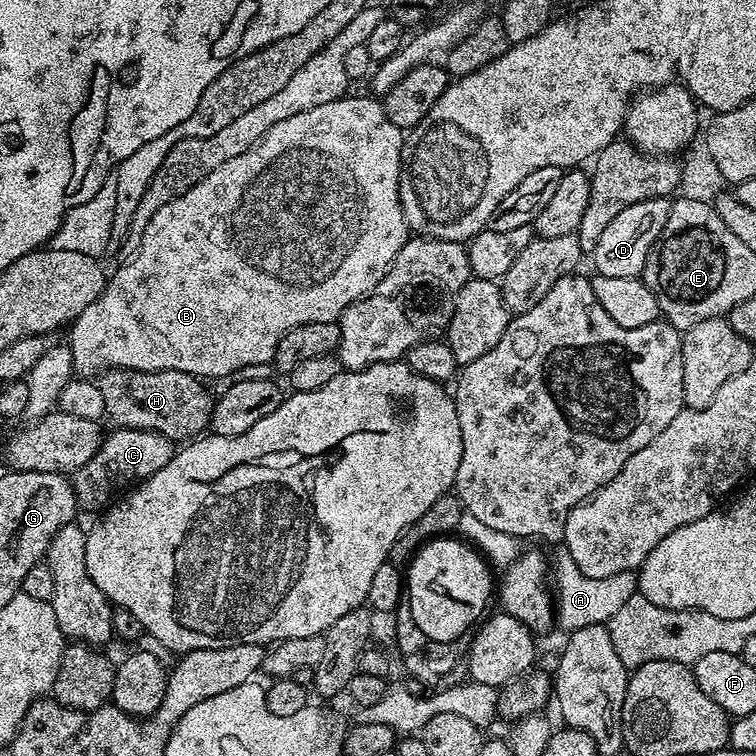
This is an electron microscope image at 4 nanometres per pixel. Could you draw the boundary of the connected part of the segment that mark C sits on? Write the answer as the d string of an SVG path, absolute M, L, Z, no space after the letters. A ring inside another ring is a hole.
M137 428L112 430L109 436L107 433L101 439L98 454L94 454L94 458L90 458L86 466L71 473L70 483L76 495L77 505L88 512L99 513L107 509L117 494L123 493L129 486L141 480L148 480L154 474L158 474L158 470L162 470L162 466L166 466L166 462L170 462L173 455L173 441L166 439L162 434Z

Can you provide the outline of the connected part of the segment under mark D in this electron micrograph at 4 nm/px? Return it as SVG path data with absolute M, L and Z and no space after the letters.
M659 196L653 200L643 200L634 206L628 206L602 230L602 238L598 238L598 246L590 254L595 271L606 278L637 278L643 273L648 255L660 241L664 233L666 218L670 218L673 201Z

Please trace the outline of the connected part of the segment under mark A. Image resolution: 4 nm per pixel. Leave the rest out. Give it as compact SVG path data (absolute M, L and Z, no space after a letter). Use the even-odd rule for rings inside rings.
M557 548L557 552L550 556L550 576L554 581L554 620L564 627L565 633L577 632L579 628L595 624L607 625L608 620L638 592L636 572L619 572L610 578L586 578L586 574L578 570L574 558L570 558L567 548Z

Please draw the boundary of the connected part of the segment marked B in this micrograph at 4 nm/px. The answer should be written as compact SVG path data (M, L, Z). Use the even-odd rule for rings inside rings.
M345 94L339 100L314 106L278 122L245 153L238 154L236 158L210 171L198 183L190 186L186 194L174 198L174 202L166 202L166 206L162 206L162 210L158 210L158 214L146 222L142 246L138 246L136 253L119 265L121 268L113 276L111 273L107 277L100 298L90 302L90 306L86 306L86 310L82 310L82 314L78 314L78 318L70 325L72 366L77 377L92 378L108 369L130 372L178 370L197 378L232 378L244 368L253 368L259 364L271 365L276 359L278 342L292 328L306 326L310 322L337 322L352 303L375 290L410 238L410 229L402 214L400 201L400 166L406 136L401 128L390 122L390 118L386 118L383 103L379 99L371 95L352 95Z

